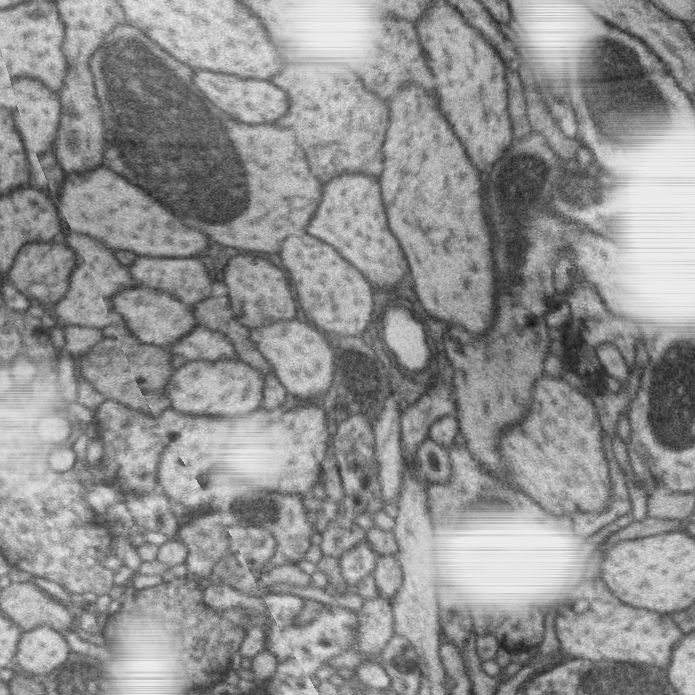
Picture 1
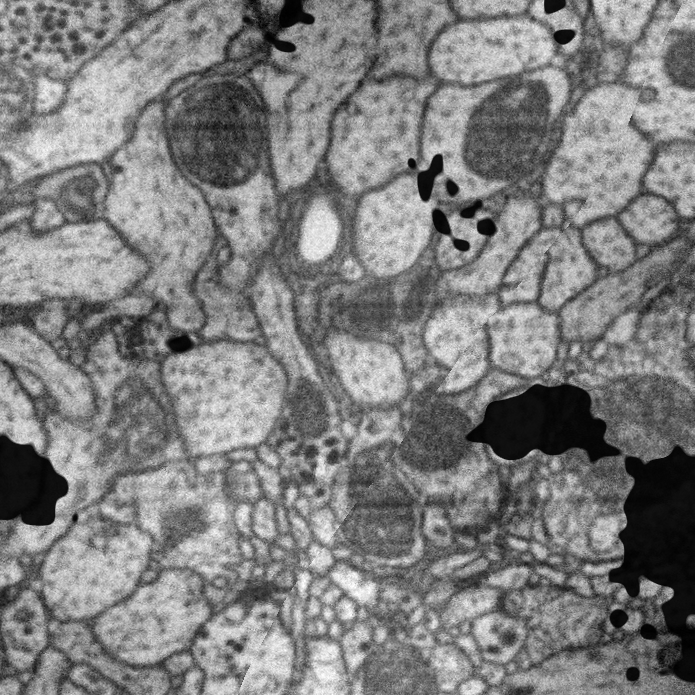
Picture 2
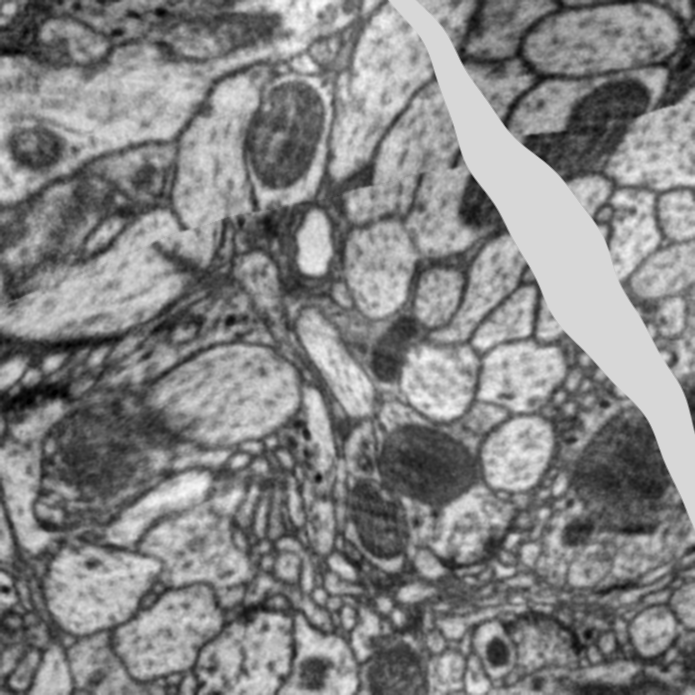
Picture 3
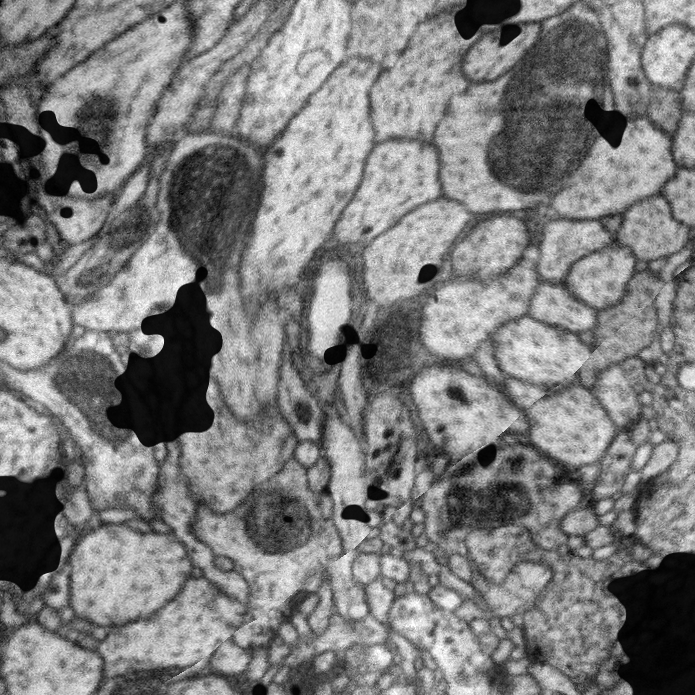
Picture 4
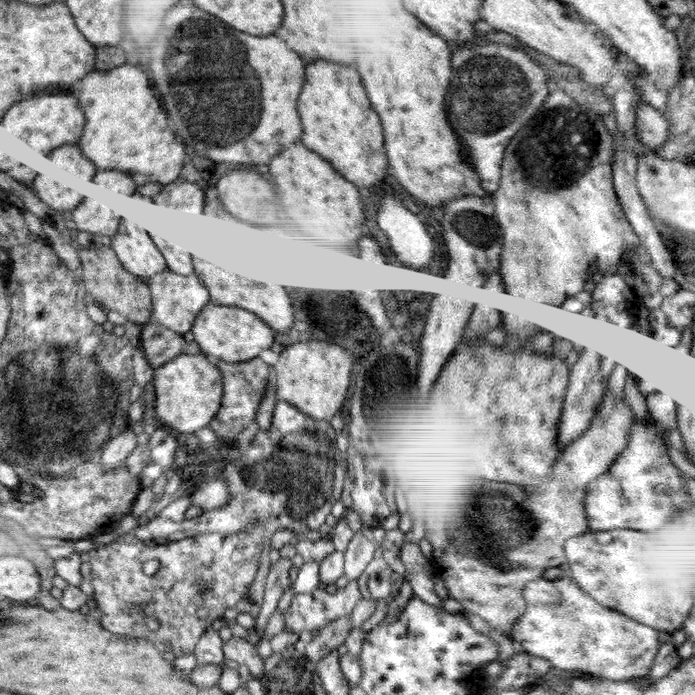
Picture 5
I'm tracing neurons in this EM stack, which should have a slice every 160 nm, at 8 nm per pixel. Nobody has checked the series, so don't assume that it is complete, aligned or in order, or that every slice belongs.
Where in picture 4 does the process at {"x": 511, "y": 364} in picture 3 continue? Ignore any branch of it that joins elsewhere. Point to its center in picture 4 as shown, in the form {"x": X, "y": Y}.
{"x": 557, "y": 305}

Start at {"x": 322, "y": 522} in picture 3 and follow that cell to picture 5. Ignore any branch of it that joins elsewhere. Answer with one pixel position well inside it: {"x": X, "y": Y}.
{"x": 359, "y": 551}

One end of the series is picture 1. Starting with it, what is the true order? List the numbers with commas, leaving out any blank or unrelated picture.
1, 4, 5, 2, 3

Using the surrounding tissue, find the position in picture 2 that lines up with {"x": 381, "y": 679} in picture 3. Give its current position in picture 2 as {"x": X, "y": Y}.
{"x": 381, "y": 673}

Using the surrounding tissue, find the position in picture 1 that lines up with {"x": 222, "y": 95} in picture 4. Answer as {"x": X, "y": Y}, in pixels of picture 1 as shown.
{"x": 521, "y": 82}

